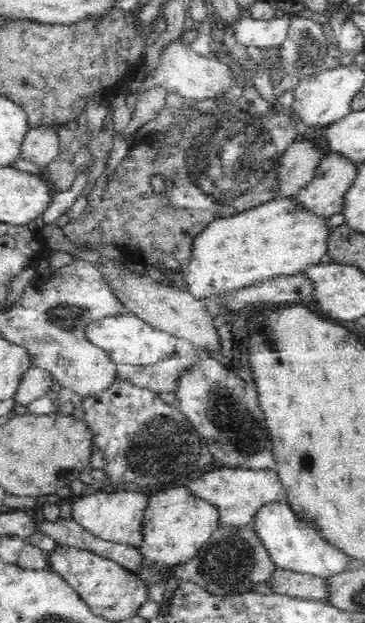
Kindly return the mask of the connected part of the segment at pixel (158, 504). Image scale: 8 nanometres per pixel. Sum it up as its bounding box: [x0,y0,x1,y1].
[140,484,221,584]

